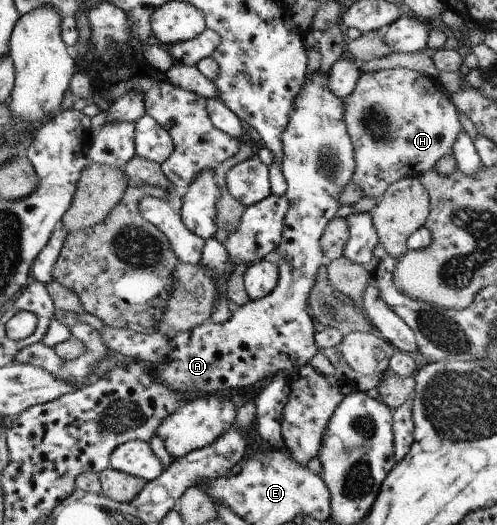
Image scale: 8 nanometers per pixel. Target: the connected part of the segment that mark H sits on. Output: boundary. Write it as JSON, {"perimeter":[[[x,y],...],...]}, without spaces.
{"perimeter":[[[404,67],[361,72],[355,90],[342,99],[345,102],[345,121],[355,147],[357,169],[351,180],[363,189],[363,195],[380,200],[389,187],[402,178],[420,177],[434,169],[442,156],[453,153],[456,136],[464,130],[460,127],[454,105],[444,95],[440,84],[432,83],[417,71]]]}

